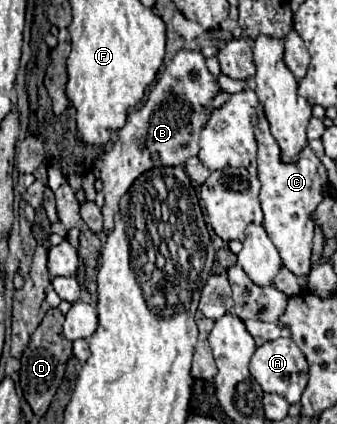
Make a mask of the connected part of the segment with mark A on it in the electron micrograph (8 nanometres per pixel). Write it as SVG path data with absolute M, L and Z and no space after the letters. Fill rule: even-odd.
M275 339L257 347L257 351L251 357L249 371L265 393L283 395L289 403L299 403L301 393L307 385L307 361L301 349L291 339Z

